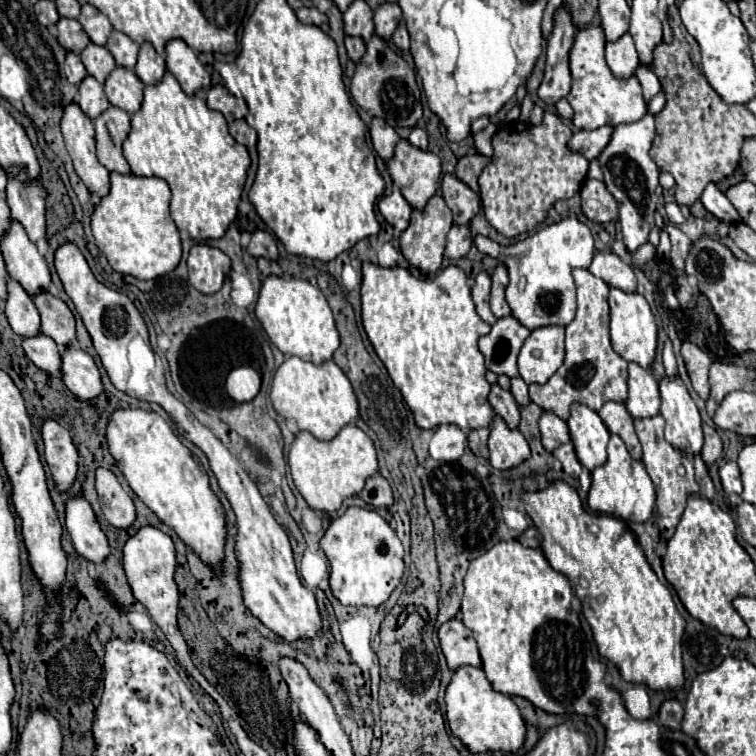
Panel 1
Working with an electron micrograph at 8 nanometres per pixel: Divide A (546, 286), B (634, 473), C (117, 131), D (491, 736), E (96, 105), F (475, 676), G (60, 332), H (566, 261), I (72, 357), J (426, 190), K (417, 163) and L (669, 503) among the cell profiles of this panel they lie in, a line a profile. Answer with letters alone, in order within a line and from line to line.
A H
B
C
D F
E
G
I
J K
L

